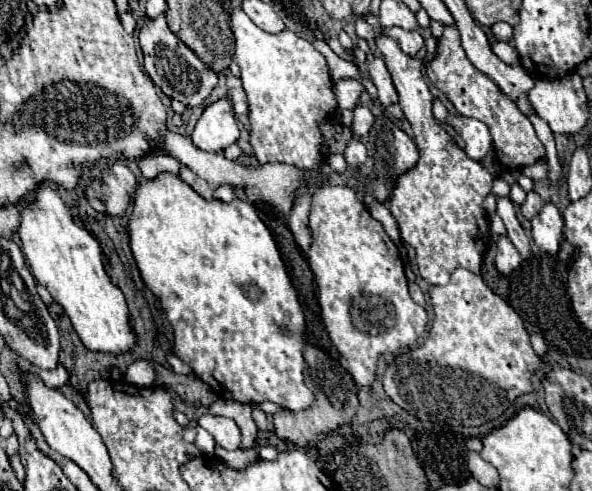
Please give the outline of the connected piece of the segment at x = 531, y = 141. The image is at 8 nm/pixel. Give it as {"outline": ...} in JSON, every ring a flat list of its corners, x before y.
{"outline":[[447,26,443,36,439,38,437,56,427,64,427,76,433,86,437,86,447,96,459,116,477,118,489,126,493,138,493,154,499,168,517,170,545,158,545,148,539,142,531,120,521,114,521,110,499,90,495,82,491,82,491,78,487,78,469,62,461,46,459,32,453,26]]}

